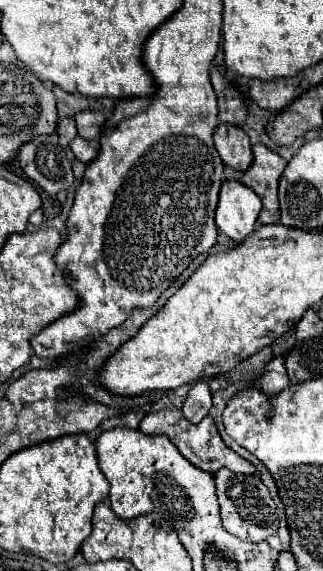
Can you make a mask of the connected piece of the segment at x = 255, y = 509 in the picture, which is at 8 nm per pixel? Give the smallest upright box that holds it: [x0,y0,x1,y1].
[214,469,284,541]

